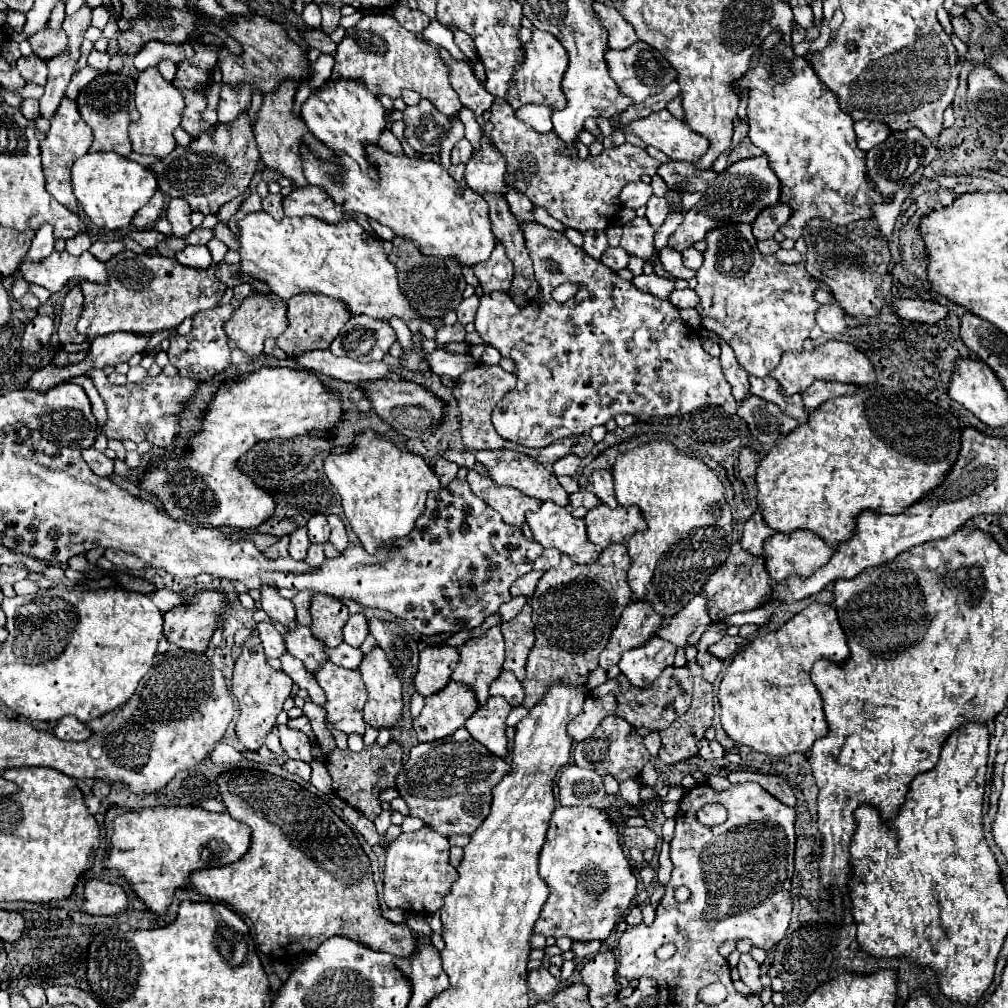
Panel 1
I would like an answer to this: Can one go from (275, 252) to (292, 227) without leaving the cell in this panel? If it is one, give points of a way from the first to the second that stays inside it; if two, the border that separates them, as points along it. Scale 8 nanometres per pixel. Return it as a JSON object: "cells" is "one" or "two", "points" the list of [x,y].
{"cells":"one","points":[[280,235]]}

